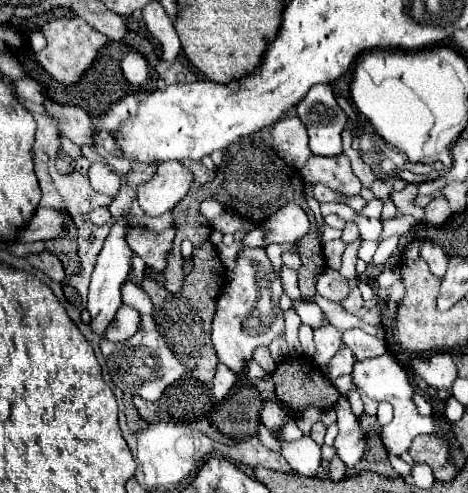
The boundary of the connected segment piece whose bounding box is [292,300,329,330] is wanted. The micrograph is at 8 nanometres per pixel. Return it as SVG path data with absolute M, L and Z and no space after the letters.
M295 300L295 302L292 304L292 308L297 310L297 314L299 314L301 322L303 322L303 324L307 324L307 326L311 326L313 330L323 328L325 324L329 324L329 320L325 318L323 310L321 310L321 308L319 308L315 302L303 302L303 300Z

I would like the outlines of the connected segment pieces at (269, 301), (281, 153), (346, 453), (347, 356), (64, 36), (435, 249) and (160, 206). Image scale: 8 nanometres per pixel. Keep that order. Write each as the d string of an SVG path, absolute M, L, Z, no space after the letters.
M243 244L235 260L233 278L225 284L225 288L221 288L217 300L217 316L213 320L211 340L219 354L219 362L239 374L257 346L269 346L275 338L285 334L283 310L279 308L281 292L281 278L273 272L273 264L269 264L265 248L251 248Z
M287 116L279 120L273 126L271 136L277 156L288 166L299 170L309 160L311 150L309 150L307 130L297 116Z
M343 396L335 404L335 412L337 412L337 426L339 426L339 434L335 438L337 456L345 462L345 466L355 466L363 456L365 436L359 428L355 414L351 412L349 402Z
M345 344L339 348L339 352L331 358L327 370L325 370L325 376L329 380L341 376L341 374L351 374L351 368L353 368L353 362L355 362L355 356L353 352L349 352L349 348L345 348Z
M78 16L53 19L47 26L43 26L43 32L45 32L45 38L47 38L47 46L41 52L37 52L37 62L55 80L65 82L65 84L77 82L79 76L85 72L85 68L89 68L89 64L97 56L99 48L107 44L107 36L105 34L89 28L89 24Z
M421 240L419 254L421 254L421 258L429 264L429 268L431 268L431 272L433 272L435 276L443 276L443 274L445 274L445 270L447 270L447 256L445 256L445 252L441 250L439 244L429 242L429 240Z
M161 162L155 178L143 184L137 192L137 202L147 216L161 216L177 206L191 186L195 174L181 162Z

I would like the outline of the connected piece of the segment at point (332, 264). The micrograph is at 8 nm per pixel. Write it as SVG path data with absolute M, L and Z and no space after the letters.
M341 238L339 240L329 240L329 242L323 244L323 254L325 254L325 260L327 260L329 268L339 270L343 250L345 250L345 242Z

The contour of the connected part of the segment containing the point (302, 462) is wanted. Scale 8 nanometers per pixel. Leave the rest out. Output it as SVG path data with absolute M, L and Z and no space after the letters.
M301 438L297 442L285 442L281 446L283 458L301 476L315 476L321 464L321 446L311 438Z

